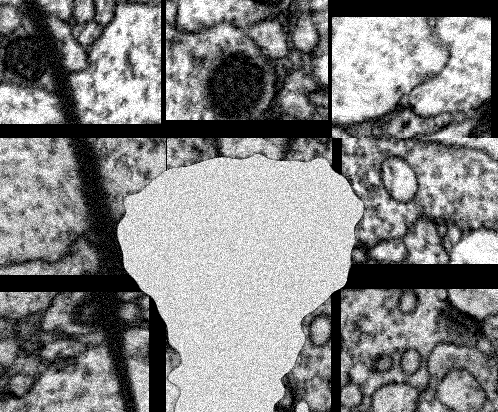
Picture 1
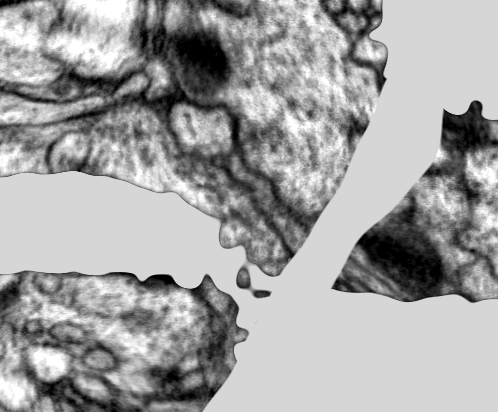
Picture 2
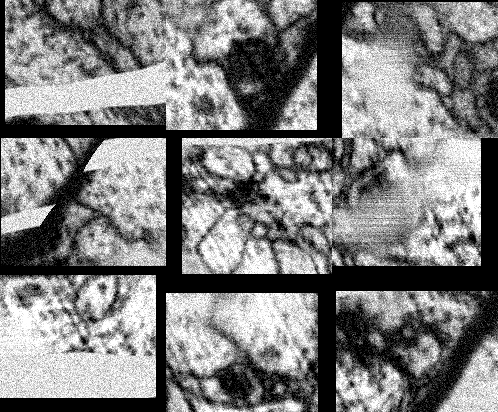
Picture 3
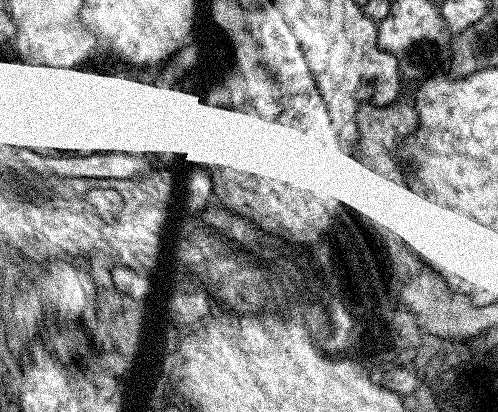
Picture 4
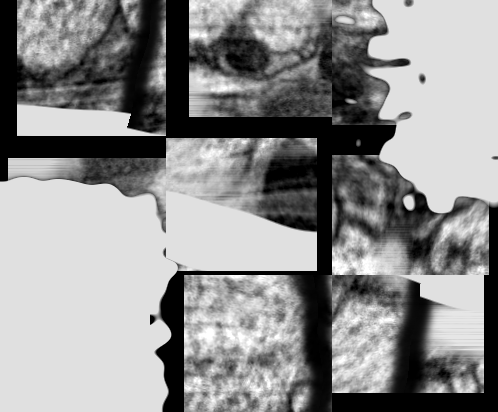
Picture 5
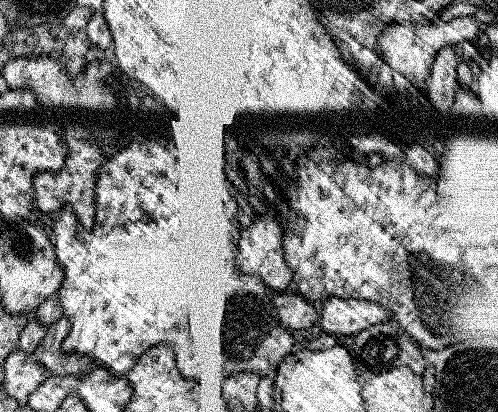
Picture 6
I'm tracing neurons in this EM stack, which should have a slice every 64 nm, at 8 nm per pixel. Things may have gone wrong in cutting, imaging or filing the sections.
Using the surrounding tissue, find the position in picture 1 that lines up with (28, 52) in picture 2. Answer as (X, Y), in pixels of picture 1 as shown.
(457, 68)

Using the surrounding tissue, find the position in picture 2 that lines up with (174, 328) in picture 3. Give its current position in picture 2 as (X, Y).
(13, 55)

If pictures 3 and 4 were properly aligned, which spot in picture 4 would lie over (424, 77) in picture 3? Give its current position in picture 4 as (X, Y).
(393, 382)

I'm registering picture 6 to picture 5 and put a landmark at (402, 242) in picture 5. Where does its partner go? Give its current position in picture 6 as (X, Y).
(21, 216)

